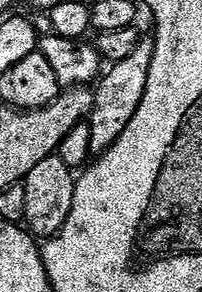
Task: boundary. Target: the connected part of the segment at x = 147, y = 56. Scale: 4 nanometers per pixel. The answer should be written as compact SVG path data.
M146 39L139 40L138 46L131 53L119 58L93 90L94 109L90 112L88 124L92 131L90 151L94 155L107 153L120 139L120 135L124 135L124 129L132 123L132 119L140 111L140 105L149 87L150 72L156 68L154 45Z

